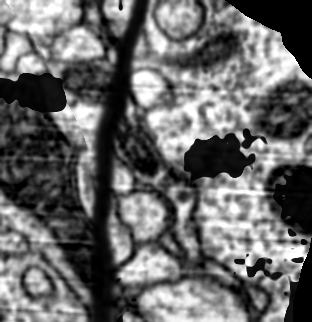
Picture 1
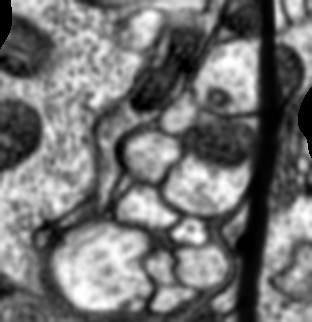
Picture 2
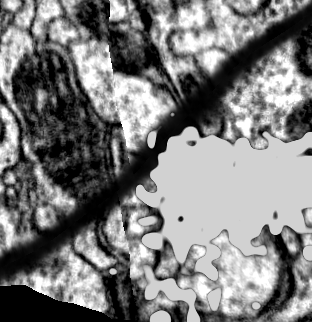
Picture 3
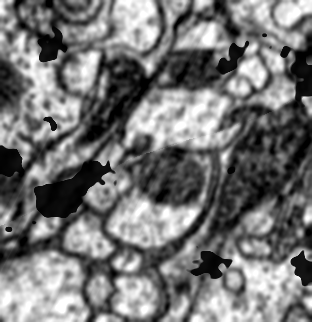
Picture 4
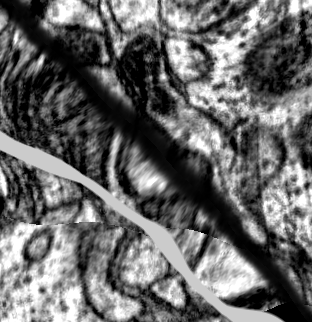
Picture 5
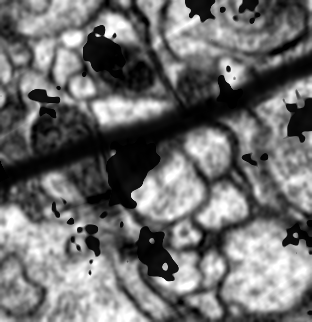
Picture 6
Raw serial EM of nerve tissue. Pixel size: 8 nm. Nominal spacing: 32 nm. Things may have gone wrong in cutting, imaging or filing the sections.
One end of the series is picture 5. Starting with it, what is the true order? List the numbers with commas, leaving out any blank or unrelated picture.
5, 4, 6, 2, 1, 3

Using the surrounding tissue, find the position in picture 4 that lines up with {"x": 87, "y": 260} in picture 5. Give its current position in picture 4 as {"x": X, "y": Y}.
{"x": 187, "y": 293}

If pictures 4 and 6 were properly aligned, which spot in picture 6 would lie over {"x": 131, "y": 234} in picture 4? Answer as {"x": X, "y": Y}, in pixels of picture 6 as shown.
{"x": 184, "y": 205}

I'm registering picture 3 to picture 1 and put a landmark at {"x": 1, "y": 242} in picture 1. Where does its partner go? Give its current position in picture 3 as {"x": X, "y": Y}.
{"x": 41, "y": 214}

